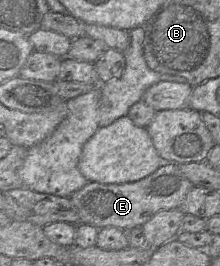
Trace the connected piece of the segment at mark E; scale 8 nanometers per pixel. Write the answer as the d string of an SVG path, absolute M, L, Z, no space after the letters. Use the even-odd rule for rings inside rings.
M163 163L155 172L135 182L123 184L88 182L75 191L70 200L78 210L80 224L89 224L99 229L117 227L128 231L134 227L142 227L160 211L179 209L192 187L194 187L192 183L181 174L179 164Z

